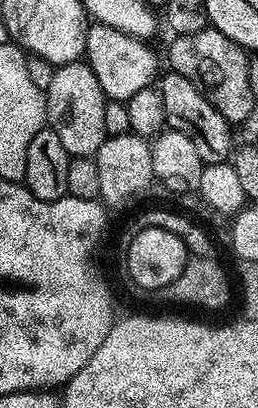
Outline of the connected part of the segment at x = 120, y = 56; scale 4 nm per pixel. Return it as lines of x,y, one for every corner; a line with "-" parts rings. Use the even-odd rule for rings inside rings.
91,24
86,30
85,64
100,79
100,87
112,101
125,103
136,91
144,91
155,84
159,76
158,57
147,42
107,25
-
155,76
155,77
154,77

